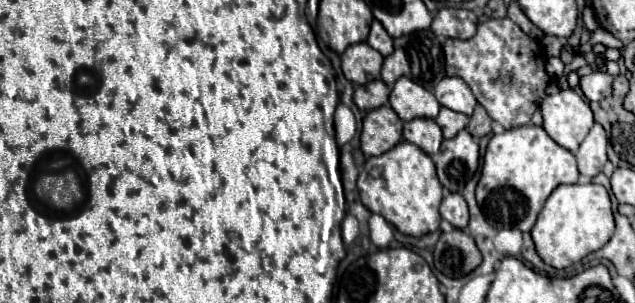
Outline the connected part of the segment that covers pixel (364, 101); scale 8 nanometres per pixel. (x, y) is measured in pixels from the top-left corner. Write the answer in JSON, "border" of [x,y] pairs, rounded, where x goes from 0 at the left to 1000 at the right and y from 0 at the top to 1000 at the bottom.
{"border":[[[592,264],[592,271],[580,271],[573,284],[564,284],[557,297],[557,337],[567,363],[589,363],[589,356],[598,356],[611,337],[611,317],[614,317],[614,290],[605,284],[602,264]]]}

